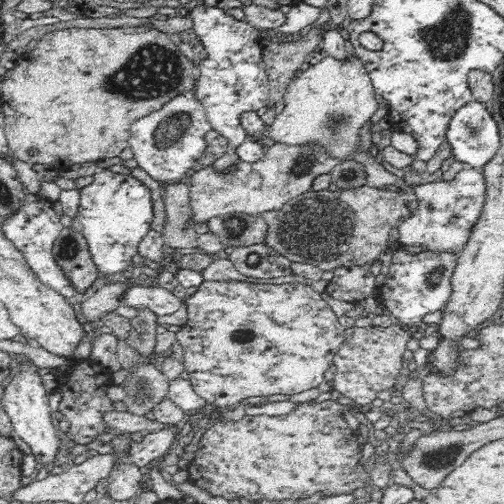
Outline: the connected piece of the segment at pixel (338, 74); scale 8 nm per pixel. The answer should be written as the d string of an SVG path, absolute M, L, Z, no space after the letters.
M350 55L346 60L336 60L334 56L323 59L316 57L310 60L295 80L288 84L283 96L283 102L278 114L267 130L268 138L276 143L290 146L316 143L328 147L332 157L351 158L353 152L359 148L359 130L366 126L370 117L378 110L375 90L364 63L356 56Z

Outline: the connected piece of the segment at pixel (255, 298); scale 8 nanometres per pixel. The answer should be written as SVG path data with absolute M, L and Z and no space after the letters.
M204 281L187 300L185 300L188 319L186 323L180 326L180 330L176 333L178 344L182 346L184 351L184 369L190 377L190 385L194 389L194 393L206 401L207 404L213 406L214 409L225 412L235 408L244 399L251 397L268 397L277 394L291 396L317 388L325 382L324 373L333 364L335 354L338 354L340 346L345 339L346 329L340 324L338 316L332 311L331 306L310 288L310 284L301 283L283 283L283 284L256 284L245 281Z

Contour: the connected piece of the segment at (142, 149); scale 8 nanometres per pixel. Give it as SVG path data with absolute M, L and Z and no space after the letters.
M187 94L177 96L156 112L133 121L128 141L134 160L152 179L166 184L178 183L199 168L196 160L206 150L204 136L210 130L212 125L203 104L194 95Z

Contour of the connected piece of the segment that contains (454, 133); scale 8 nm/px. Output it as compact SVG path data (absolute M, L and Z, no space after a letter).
M470 101L459 108L449 122L446 140L451 144L452 155L458 162L464 162L466 168L481 169L494 158L500 148L499 130L496 121L482 102Z

